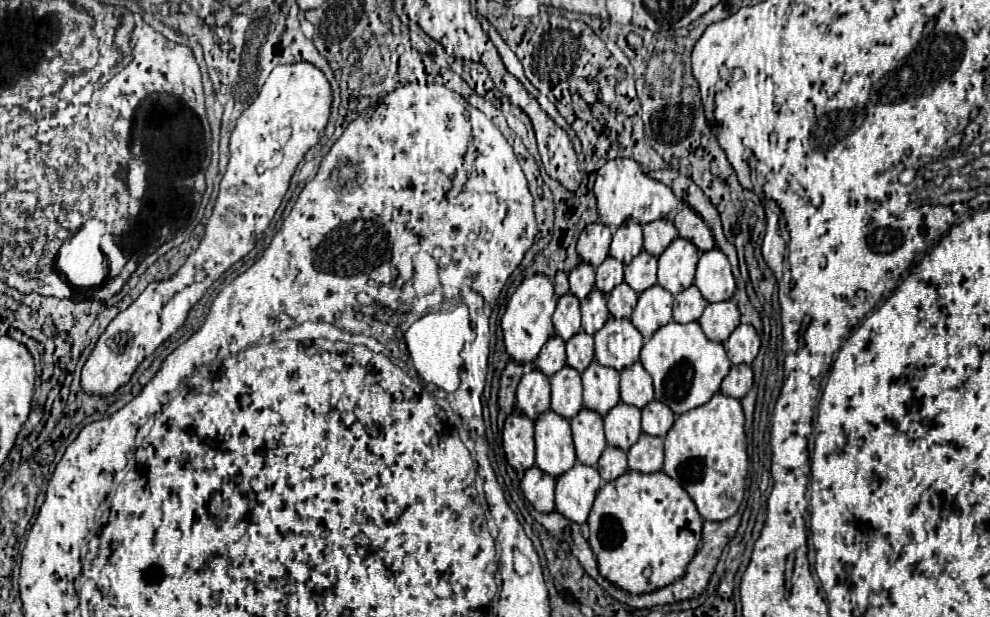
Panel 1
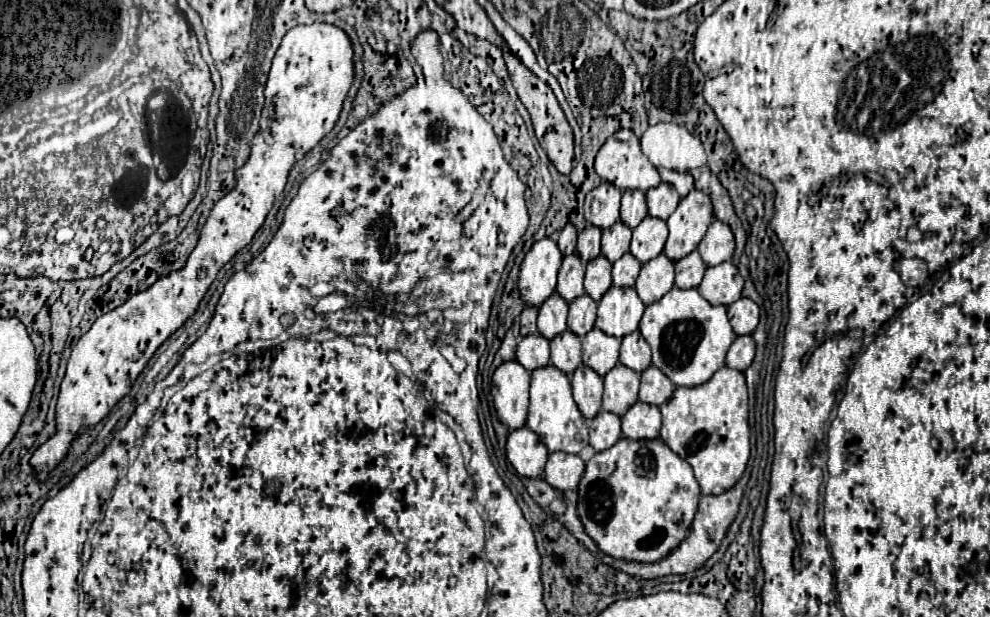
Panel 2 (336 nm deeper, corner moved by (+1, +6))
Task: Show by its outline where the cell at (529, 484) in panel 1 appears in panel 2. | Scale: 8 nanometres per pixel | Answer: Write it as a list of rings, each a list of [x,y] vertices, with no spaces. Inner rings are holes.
[[[521,427],[507,437],[507,459],[523,477],[541,477],[549,451],[537,433],[529,427]]]

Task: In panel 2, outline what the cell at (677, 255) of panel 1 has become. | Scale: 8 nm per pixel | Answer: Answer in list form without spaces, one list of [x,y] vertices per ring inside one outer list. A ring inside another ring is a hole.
[[[697,189],[689,191],[689,195],[679,201],[677,209],[667,219],[669,239],[665,243],[665,255],[671,261],[677,261],[685,257],[685,253],[697,249],[713,219],[711,197]]]

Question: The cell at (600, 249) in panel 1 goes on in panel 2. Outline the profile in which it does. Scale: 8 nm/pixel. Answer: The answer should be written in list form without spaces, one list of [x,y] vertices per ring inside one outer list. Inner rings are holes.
[[[603,181],[585,197],[587,223],[607,229],[615,221],[619,221],[619,201],[621,201],[621,191],[613,183]]]

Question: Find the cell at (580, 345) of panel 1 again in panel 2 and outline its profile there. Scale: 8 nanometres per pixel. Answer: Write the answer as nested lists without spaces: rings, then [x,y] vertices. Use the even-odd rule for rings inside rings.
[[[581,295],[569,303],[567,327],[575,335],[583,337],[585,333],[589,333],[589,329],[593,329],[595,313],[597,313],[597,303],[589,295]]]

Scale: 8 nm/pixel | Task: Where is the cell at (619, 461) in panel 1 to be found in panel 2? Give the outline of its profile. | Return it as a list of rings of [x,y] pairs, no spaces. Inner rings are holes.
[[[599,411],[593,419],[587,421],[589,425],[589,443],[595,451],[609,449],[621,437],[621,417],[609,411]]]

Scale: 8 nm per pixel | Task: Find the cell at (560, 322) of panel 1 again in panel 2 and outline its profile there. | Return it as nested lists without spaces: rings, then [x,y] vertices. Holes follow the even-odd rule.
[[[577,253],[565,255],[563,265],[559,269],[559,281],[557,281],[557,293],[565,297],[565,301],[573,301],[575,297],[583,295],[583,277],[585,277],[585,263]]]

